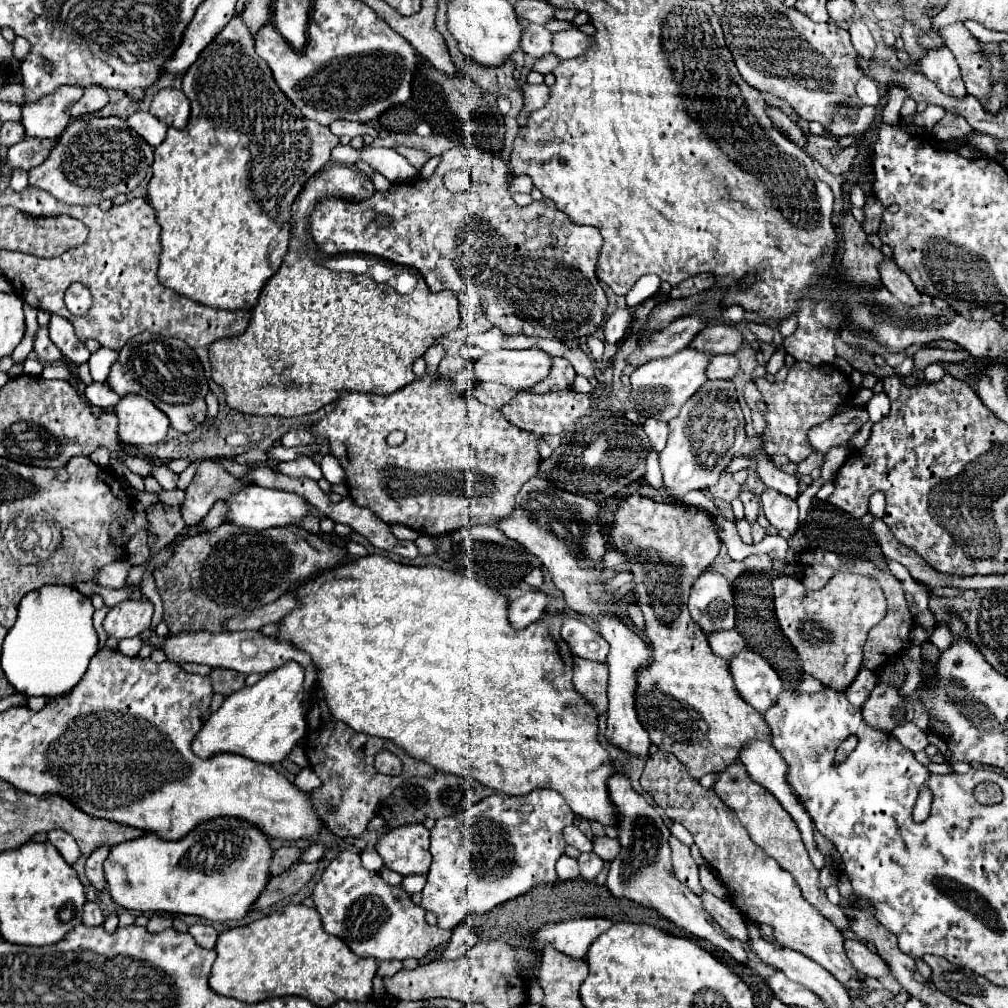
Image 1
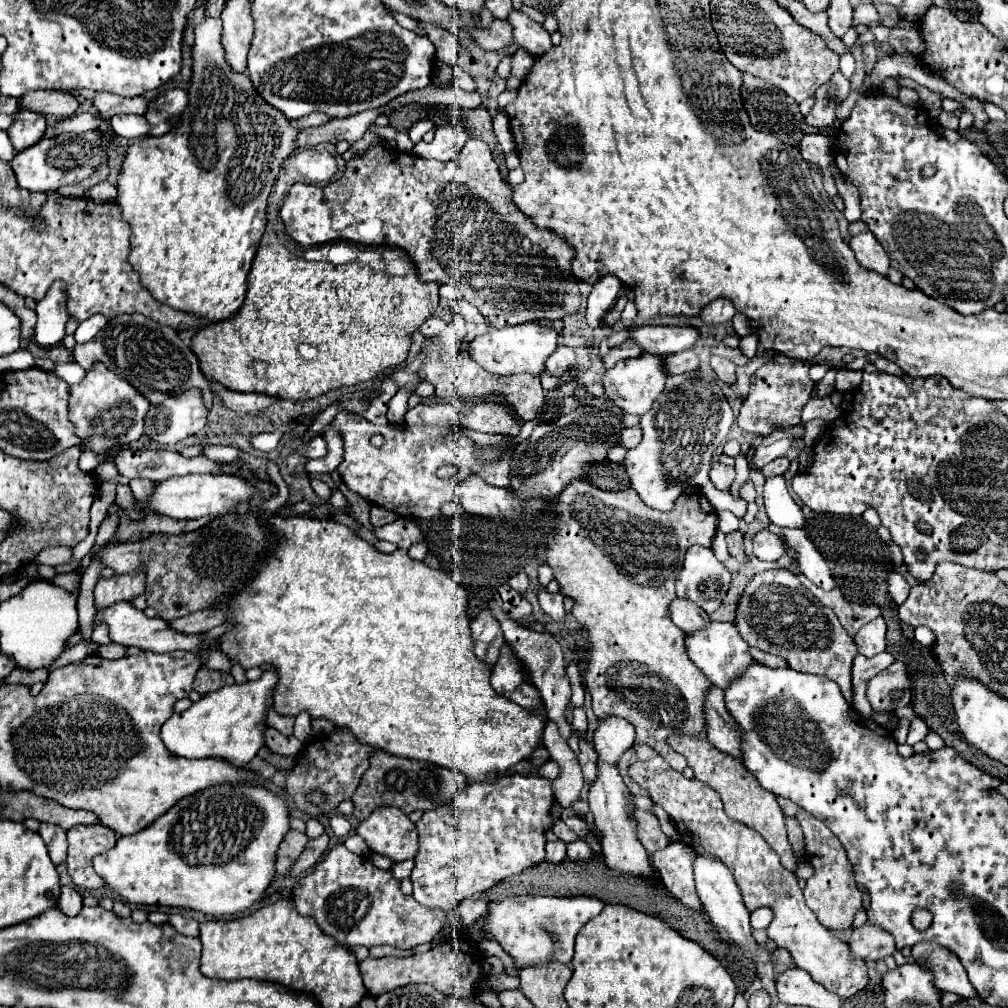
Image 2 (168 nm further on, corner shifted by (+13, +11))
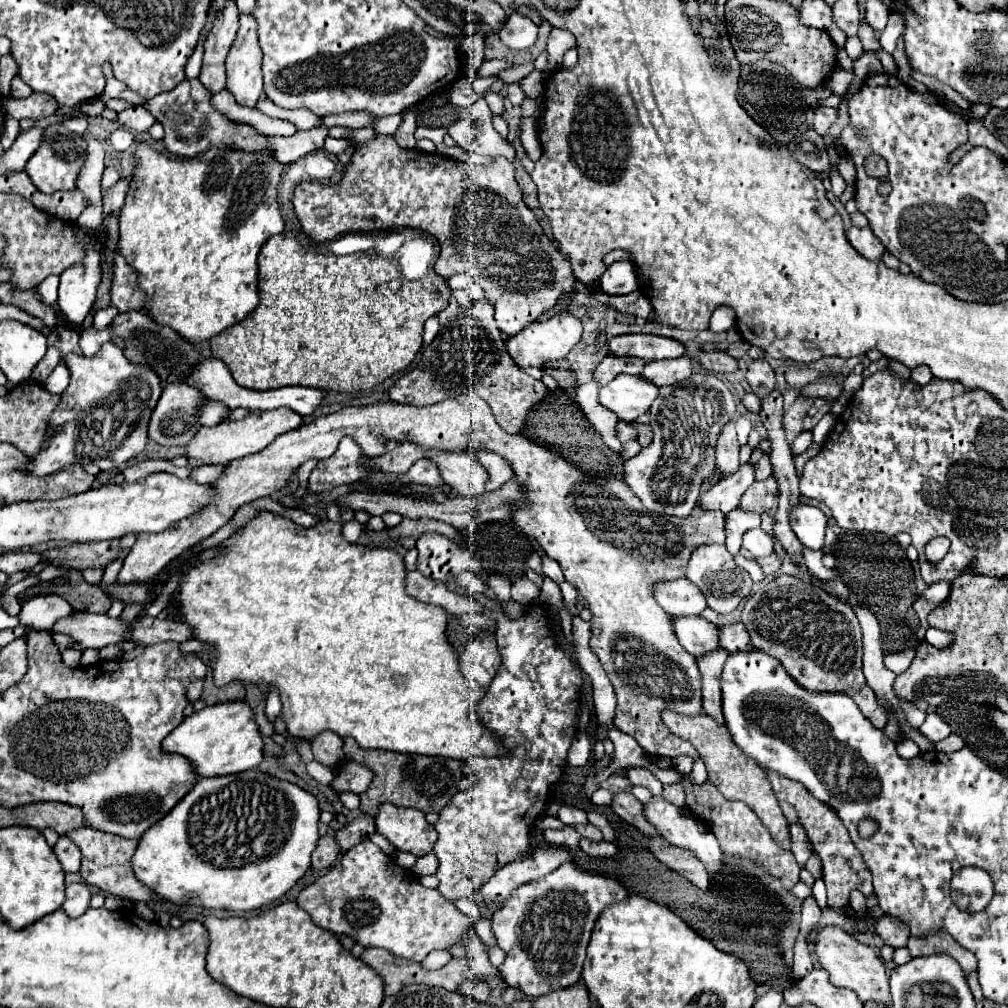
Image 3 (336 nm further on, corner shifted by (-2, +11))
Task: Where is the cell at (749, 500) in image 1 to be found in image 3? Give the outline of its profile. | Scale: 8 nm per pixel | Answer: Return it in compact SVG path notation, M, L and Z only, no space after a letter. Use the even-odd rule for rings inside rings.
M727 422L723 430L719 432L717 444L715 444L715 458L717 458L717 470L721 474L733 474L739 468L739 442L735 434L735 424Z

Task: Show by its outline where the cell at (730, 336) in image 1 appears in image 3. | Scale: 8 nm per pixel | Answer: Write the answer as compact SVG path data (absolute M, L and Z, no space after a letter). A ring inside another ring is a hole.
M625 334L609 340L611 356L629 356L639 358L643 362L667 360L683 356L683 344L663 336L647 336L647 334Z

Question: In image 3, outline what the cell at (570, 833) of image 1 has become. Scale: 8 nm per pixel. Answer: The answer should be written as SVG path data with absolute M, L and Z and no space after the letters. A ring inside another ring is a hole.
M579 824L579 826L577 826L577 830L579 830L579 834L581 834L583 838L595 840L595 842L601 842L601 840L603 840L601 830L599 830L597 826L593 826L593 824Z

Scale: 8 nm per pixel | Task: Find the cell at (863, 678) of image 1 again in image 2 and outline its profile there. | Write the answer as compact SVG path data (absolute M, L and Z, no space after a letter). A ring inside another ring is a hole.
M882 652L872 658L866 658L858 654L852 664L852 706L856 712L860 712L866 718L874 718L874 710L870 702L866 700L866 684L872 676L876 676L880 670L888 668L894 662L892 654Z

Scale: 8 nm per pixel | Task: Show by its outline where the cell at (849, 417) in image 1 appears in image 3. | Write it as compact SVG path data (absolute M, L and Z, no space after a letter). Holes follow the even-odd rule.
M741 464L735 474L723 476L711 490L703 492L697 498L697 506L705 510L721 510L723 514L727 514L735 508L739 496L743 496L743 490L749 488L753 482L755 482L753 464Z

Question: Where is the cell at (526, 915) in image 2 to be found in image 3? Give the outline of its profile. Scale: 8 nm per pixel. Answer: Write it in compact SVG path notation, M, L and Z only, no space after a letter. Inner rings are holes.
M565 862L563 866L559 866L559 870L553 870L551 874L531 880L525 886L513 890L509 900L505 900L491 918L491 930L497 940L497 946L505 952L505 962L499 966L501 980L511 988L519 988L529 998L539 998L551 994L553 990L577 984L581 980L585 948L589 944L595 920L599 918L603 908L621 902L623 898L627 898L627 894L627 888L615 878L591 874L589 870L579 868L575 862Z

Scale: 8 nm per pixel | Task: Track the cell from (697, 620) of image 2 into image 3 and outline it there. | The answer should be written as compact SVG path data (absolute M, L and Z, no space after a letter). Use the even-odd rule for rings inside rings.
M687 578L657 582L653 586L653 596L667 614L699 616L707 608L703 594L699 594L695 584L687 582Z

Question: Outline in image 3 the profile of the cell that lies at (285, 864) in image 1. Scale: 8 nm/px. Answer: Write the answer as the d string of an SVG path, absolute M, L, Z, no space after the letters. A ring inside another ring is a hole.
M321 836L317 842L317 848L313 852L313 860L311 866L313 870L321 870L321 868L331 868L335 864L335 860L339 858L341 848L335 842L333 836Z

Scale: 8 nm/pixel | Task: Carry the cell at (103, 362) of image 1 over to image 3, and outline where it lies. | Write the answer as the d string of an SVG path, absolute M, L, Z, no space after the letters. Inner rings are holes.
M107 306L107 308L101 308L101 310L97 310L97 314L95 314L95 328L103 328L103 326L107 326L107 322L111 322L111 318L117 314L117 310L113 308L113 306Z

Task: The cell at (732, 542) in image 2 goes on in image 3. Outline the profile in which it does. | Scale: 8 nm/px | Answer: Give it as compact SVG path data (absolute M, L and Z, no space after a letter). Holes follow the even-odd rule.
M771 554L769 558L757 558L759 566L763 570L763 574L775 574L779 568L781 568L781 562L779 562L779 556L777 554Z

